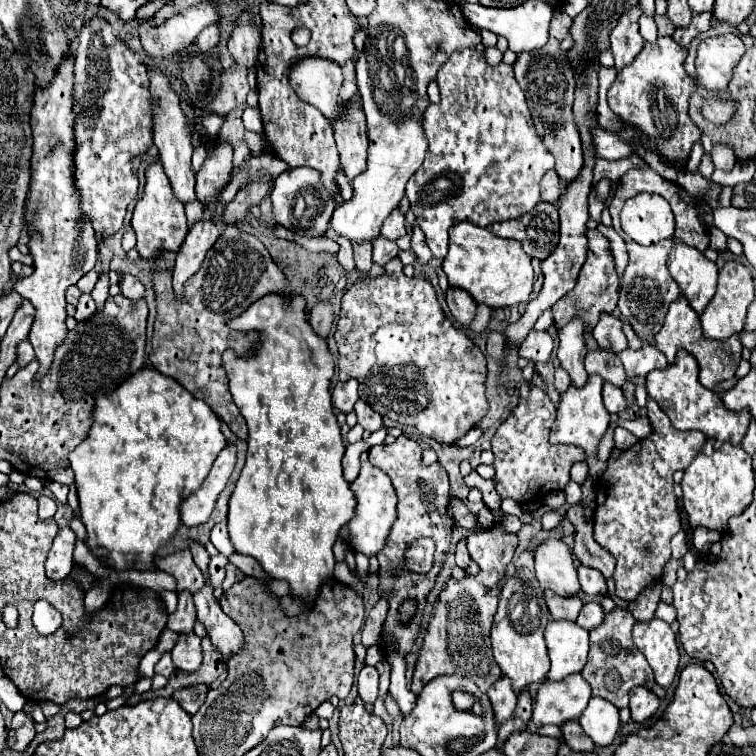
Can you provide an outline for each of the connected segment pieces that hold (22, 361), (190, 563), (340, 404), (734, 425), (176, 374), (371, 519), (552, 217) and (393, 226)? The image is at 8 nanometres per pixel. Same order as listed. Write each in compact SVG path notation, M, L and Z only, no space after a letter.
M25 339L25 343L19 343L19 347L17 347L17 363L19 363L19 367L25 367L33 359L35 359L35 351L33 351L31 343Z
M187 549L185 551L175 551L173 555L167 555L165 559L157 557L155 559L155 569L171 573L177 581L177 591L187 589L191 593L197 593L205 585L203 573L195 565L195 561L193 561L193 557Z
M349 379L345 383L339 381L335 385L335 389L333 389L333 405L337 409L341 409L343 413L353 411L353 405L355 405L357 399L359 399L359 395L357 395L357 383L355 383L355 379Z
M677 351L673 365L667 365L661 371L651 371L647 375L647 383L645 383L647 395L653 401L657 401L657 405L663 413L667 413L667 417L671 419L675 429L703 431L707 437L715 437L715 445L723 445L727 441L731 445L739 445L747 431L751 413L747 409L743 409L743 411L725 409L721 403L721 397L717 393L699 385L697 373L699 373L699 367L697 367L695 357L689 355L687 351Z
M227 225L221 237L215 241L215 247L211 247L207 253L203 267L191 279L187 279L183 299L175 297L173 293L171 271L153 271L151 277L157 303L149 353L153 367L183 383L183 387L187 387L193 395L207 399L229 429L239 439L247 439L247 425L229 393L221 355L225 349L233 349L239 355L251 351L257 335L233 331L227 327L227 321L245 311L251 303L255 303L255 299L273 291L285 291L287 281L283 271L273 263L269 251L257 237L241 231L235 225Z
M361 453L361 473L359 477L351 483L351 491L355 493L355 499L357 499L357 509L355 509L355 517L345 523L341 527L341 533L339 537L347 543L351 543L349 547L353 551L359 551L359 553L365 553L367 557L371 555L377 555L383 545L385 545L385 539L389 535L389 529L391 525L395 523L397 519L397 511L395 511L395 505L397 505L397 495L395 495L395 489L391 485L391 479L377 467L373 467L367 459L367 453Z
M537 203L519 219L509 219L491 225L497 237L519 239L525 253L537 259L545 259L555 251L559 243L559 215L553 203Z
M399 207L395 211L391 211L391 215L383 221L381 233L383 233L383 237L387 237L391 241L395 241L397 237L403 237L407 233L407 229L405 229L405 215L401 213Z

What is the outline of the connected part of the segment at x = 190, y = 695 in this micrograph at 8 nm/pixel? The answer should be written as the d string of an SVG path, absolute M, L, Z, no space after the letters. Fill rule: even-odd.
M199 683L199 685L195 685L195 687L183 687L183 689L175 691L173 697L179 701L179 705L181 705L189 715L195 715L195 713L199 711L199 707L205 703L207 691L209 691L209 685Z

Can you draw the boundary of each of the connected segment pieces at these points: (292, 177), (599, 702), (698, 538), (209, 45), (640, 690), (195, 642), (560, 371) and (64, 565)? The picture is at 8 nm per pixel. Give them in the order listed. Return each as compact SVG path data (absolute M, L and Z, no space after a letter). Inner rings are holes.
M295 167L285 173L281 173L273 181L273 213L283 227L313 227L313 231L307 233L307 237L319 237L325 233L329 219L337 207L333 195L323 187L319 179L319 171L311 167ZM295 211L297 211L297 221L295 221Z
M593 696L585 709L585 715L581 713L579 723L595 745L601 747L611 745L621 727L619 709L613 707L613 703L607 703L605 699Z
M701 527L701 529L695 529L695 533L693 533L693 547L699 553L709 553L711 543L715 543L719 539L721 539L719 531L707 531Z
M209 25L205 27L199 37L197 37L197 47L201 53L205 53L203 49L213 49L217 43L219 43L219 37L221 37L221 31L219 31L219 25Z
M635 687L635 691L631 691L631 719L633 721L645 721L649 719L659 707L659 699L653 691L645 689L645 687Z
M195 633L191 635L179 635L173 651L171 651L173 663L177 669L185 673L193 673L201 667L201 637Z
M557 367L557 369L555 369L555 389L557 389L559 393L563 393L569 385L571 385L571 379L567 377L567 371L565 371L563 367Z
M65 527L57 533L55 541L53 541L53 547L49 551L49 557L47 557L47 577L51 581L61 581L65 579L71 569L73 569L73 549L75 549L75 533Z

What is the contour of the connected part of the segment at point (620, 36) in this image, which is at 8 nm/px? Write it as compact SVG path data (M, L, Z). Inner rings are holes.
M641 5L631 7L619 17L617 27L611 31L611 53L615 59L613 67L617 71L629 65L643 47L643 37L639 35L639 23L637 23L641 13L643 13Z

